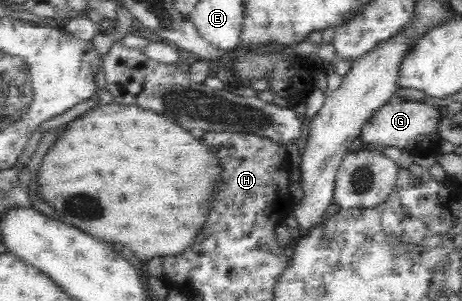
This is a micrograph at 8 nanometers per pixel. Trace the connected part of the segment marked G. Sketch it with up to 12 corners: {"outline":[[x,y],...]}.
{"outline":[[394,93],[359,139],[376,150],[438,152],[437,106]]}

